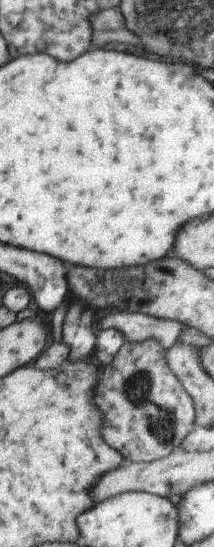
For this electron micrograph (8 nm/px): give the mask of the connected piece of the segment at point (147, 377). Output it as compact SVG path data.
M156 340L125 342L118 354L104 366L94 391L94 403L102 412L102 438L117 450L124 462L152 462L163 459L182 446L182 440L196 427L195 406L190 395L166 362L166 349Z

